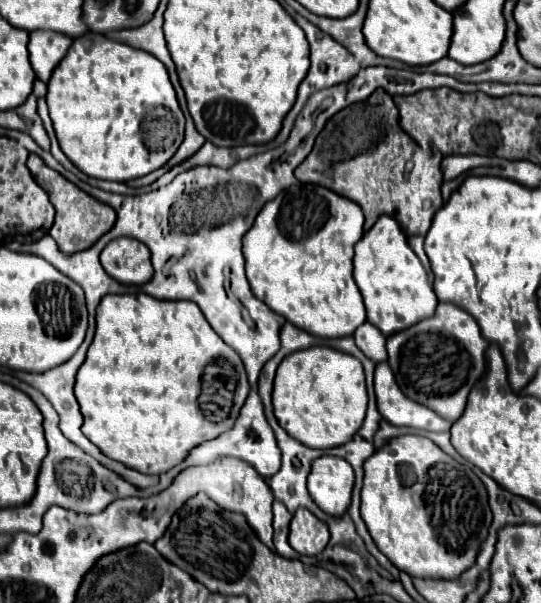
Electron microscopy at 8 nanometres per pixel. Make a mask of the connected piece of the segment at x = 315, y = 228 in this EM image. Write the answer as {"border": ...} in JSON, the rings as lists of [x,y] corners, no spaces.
{"border":[[[292,185],[270,199],[244,235],[246,275],[254,295],[296,327],[318,337],[346,337],[366,321],[352,277],[354,245],[364,229],[362,209],[320,185]]]}

